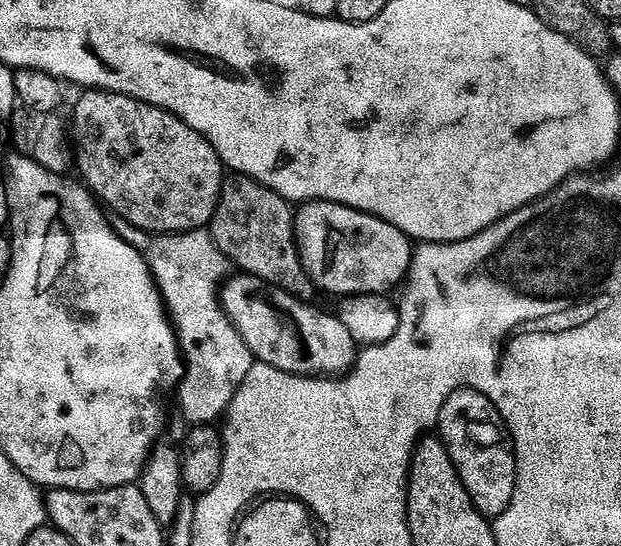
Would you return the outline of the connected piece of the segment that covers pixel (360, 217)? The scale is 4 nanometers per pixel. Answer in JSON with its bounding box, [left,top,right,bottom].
[295,202,412,296]

